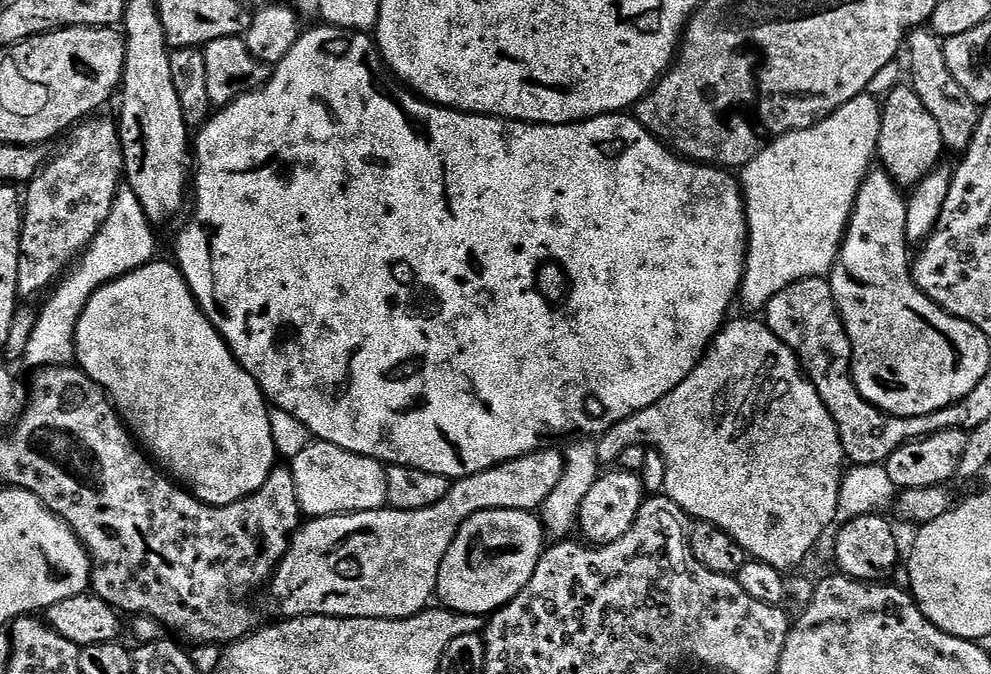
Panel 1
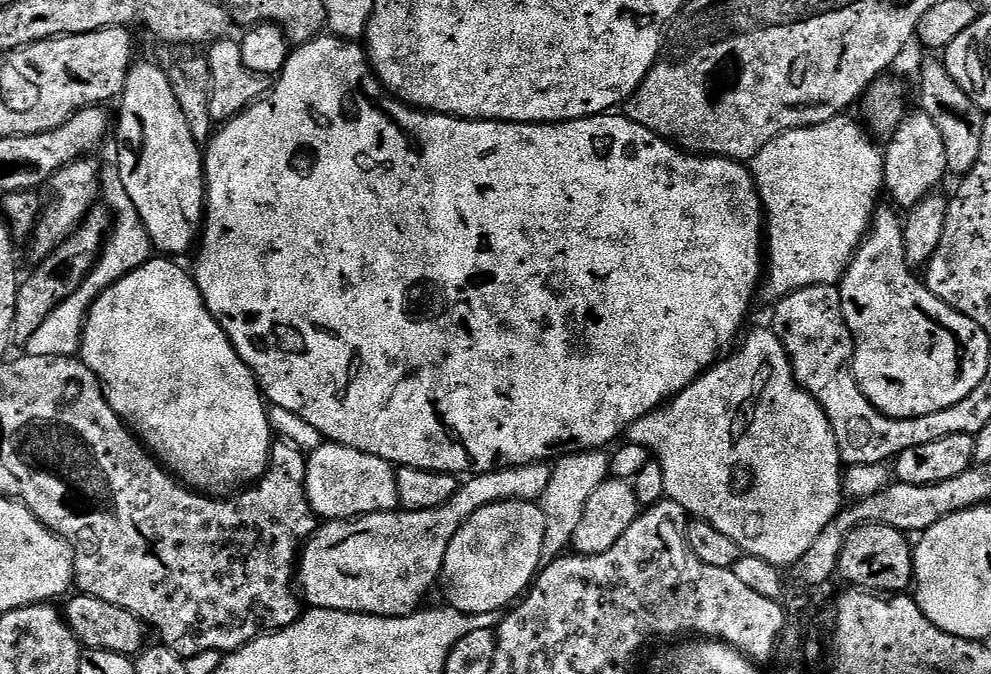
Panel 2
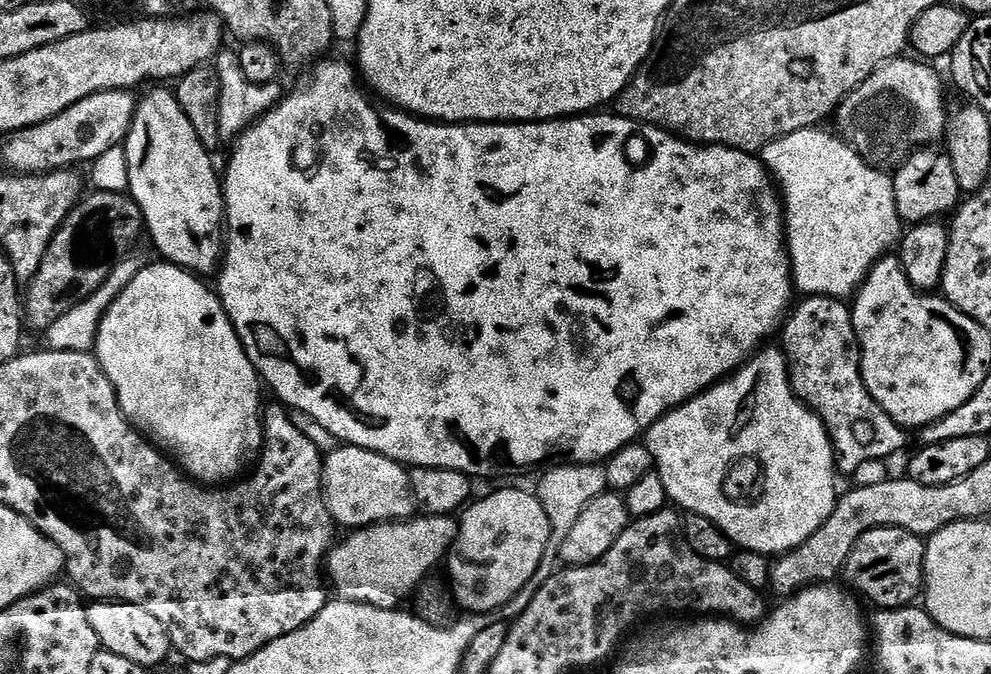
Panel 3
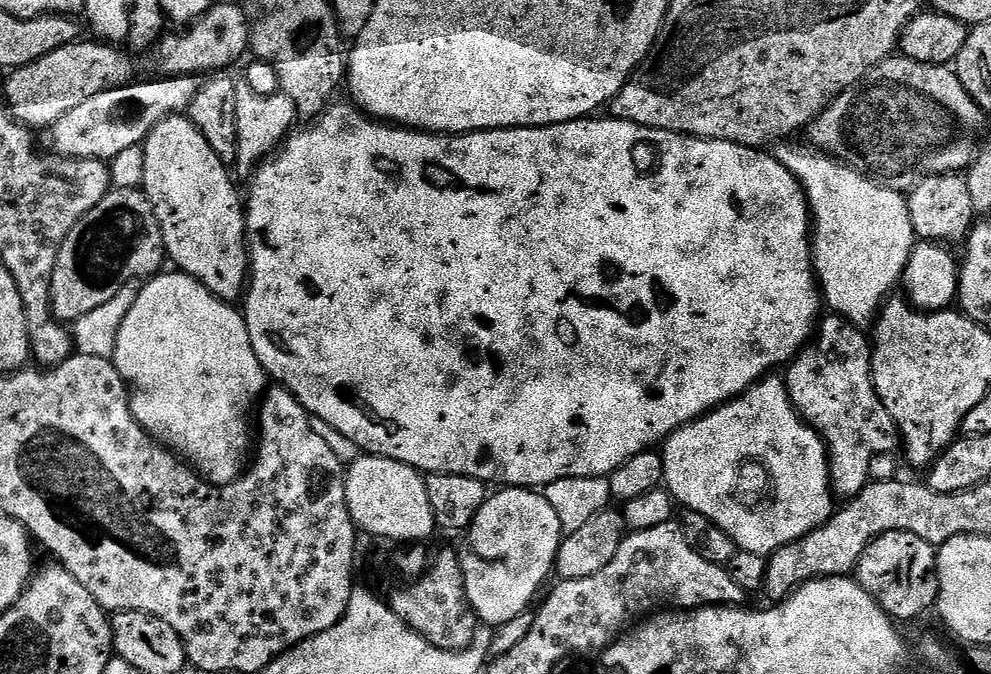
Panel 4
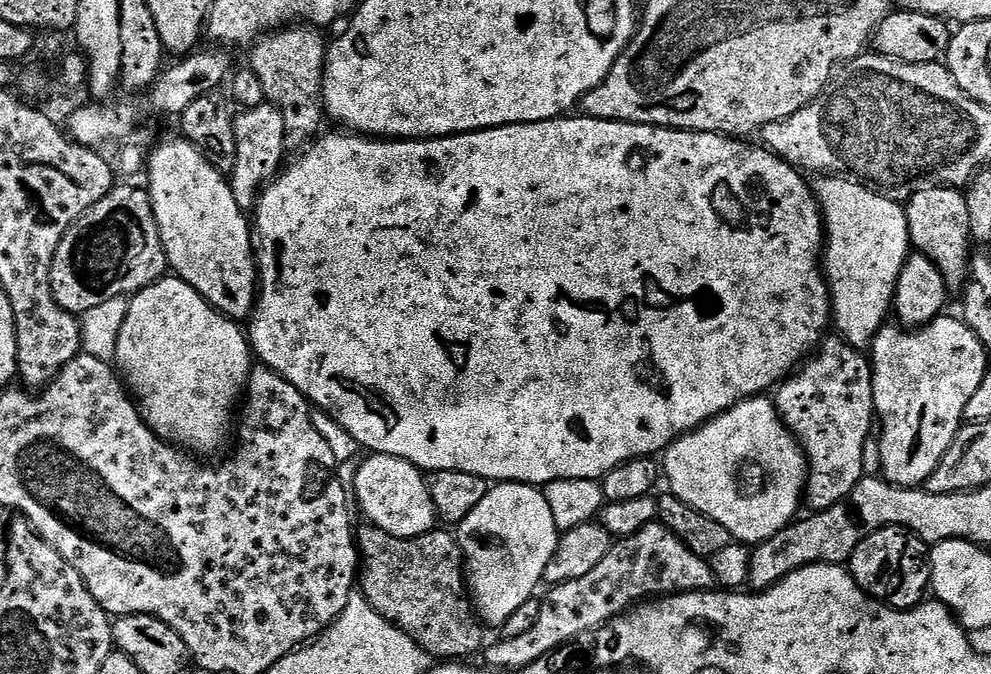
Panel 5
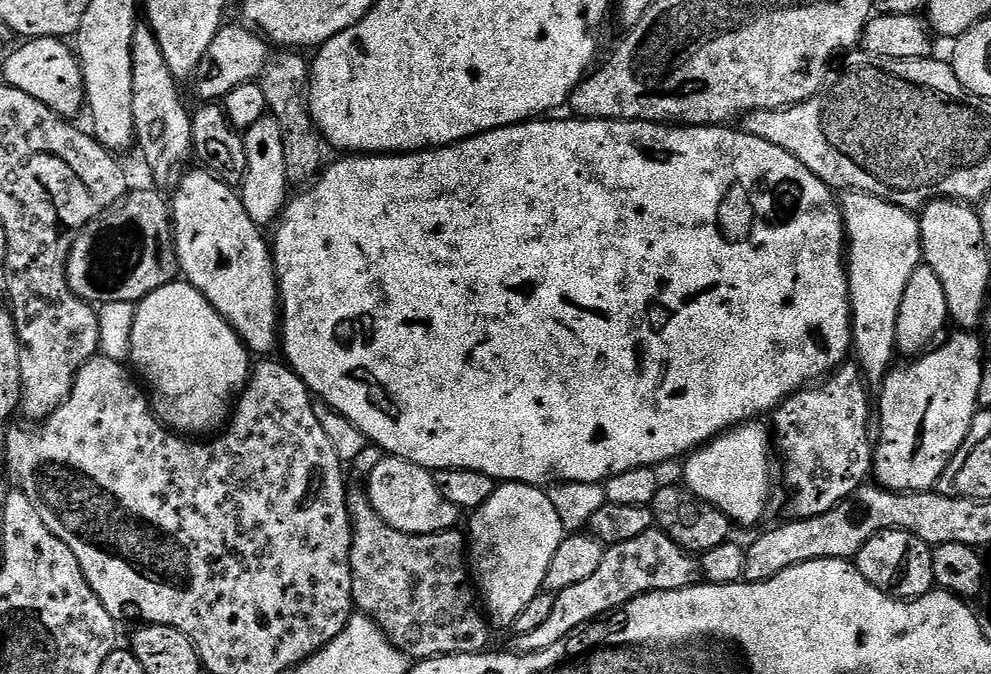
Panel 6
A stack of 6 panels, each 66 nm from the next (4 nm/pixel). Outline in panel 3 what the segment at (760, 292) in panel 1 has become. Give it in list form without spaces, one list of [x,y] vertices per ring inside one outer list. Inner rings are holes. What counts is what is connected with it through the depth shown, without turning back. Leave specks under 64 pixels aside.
[[[823,127],[803,128],[794,134],[780,136],[771,140],[762,149],[762,163],[768,169],[769,176],[778,185],[778,191],[784,205],[784,234],[786,247],[788,249],[788,263],[792,267],[792,283],[797,293],[804,296],[834,296],[837,298],[848,298],[855,293],[856,289],[863,284],[868,277],[868,272],[879,262],[883,256],[889,255],[899,245],[902,239],[902,221],[896,209],[896,199],[892,189],[892,176],[887,171],[871,168],[853,148],[846,143],[844,137],[835,131],[823,132]]]

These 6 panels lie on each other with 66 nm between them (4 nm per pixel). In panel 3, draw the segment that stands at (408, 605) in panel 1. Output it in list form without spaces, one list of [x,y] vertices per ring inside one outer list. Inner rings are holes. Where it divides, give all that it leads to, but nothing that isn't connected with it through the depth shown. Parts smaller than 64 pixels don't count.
[[[455,515],[416,519],[371,524],[369,528],[349,531],[344,541],[333,543],[326,561],[326,580],[331,591],[342,600],[399,609],[403,605],[400,603],[427,581],[424,579],[428,571],[447,557],[456,541]]]

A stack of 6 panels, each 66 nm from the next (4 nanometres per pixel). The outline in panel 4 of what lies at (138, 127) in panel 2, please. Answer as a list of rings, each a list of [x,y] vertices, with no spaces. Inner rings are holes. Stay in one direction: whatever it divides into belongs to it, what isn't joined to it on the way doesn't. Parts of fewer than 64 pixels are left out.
[[[168,114],[157,119],[160,121],[149,130],[148,136],[146,132],[143,137],[140,184],[144,199],[148,201],[150,216],[158,229],[167,259],[169,256],[179,271],[194,277],[219,300],[232,302],[235,301],[236,287],[242,284],[240,268],[236,265],[236,252],[243,253],[246,248],[242,200],[236,197],[236,188],[224,169],[225,161],[216,155],[191,119],[187,115],[180,115]]]

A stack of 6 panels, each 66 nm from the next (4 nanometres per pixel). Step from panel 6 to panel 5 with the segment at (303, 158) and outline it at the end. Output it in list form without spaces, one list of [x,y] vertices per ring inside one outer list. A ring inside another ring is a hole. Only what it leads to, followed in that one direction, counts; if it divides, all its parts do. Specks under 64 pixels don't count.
[[[306,23],[285,26],[279,30],[273,30],[257,39],[252,52],[250,67],[254,74],[261,80],[267,103],[275,104],[276,109],[284,119],[284,147],[285,149],[303,150],[317,139],[321,133],[320,123],[326,120],[326,113],[322,103],[324,95],[324,62],[326,59],[326,39],[321,29]]]

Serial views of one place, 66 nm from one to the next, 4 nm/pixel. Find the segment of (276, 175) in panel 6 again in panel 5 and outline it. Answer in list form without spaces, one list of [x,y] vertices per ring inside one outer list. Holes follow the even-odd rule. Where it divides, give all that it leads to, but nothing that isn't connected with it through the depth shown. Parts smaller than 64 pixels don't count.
[[[263,102],[253,108],[237,111],[233,124],[236,162],[230,169],[230,183],[238,206],[248,210],[255,205],[261,189],[281,171],[285,163],[284,119],[275,104]]]

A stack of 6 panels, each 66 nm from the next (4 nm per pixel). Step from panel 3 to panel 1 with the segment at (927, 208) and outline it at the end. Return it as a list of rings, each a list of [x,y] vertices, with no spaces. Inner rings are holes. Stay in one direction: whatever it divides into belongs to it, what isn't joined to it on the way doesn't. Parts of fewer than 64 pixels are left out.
[[[911,86],[896,88],[888,97],[883,97],[880,113],[880,133],[876,139],[876,156],[882,163],[883,171],[888,177],[899,184],[901,189],[915,188],[930,170],[941,163],[946,149],[942,142],[942,130],[938,130],[938,122],[934,122],[934,114],[922,106],[922,98]]]

